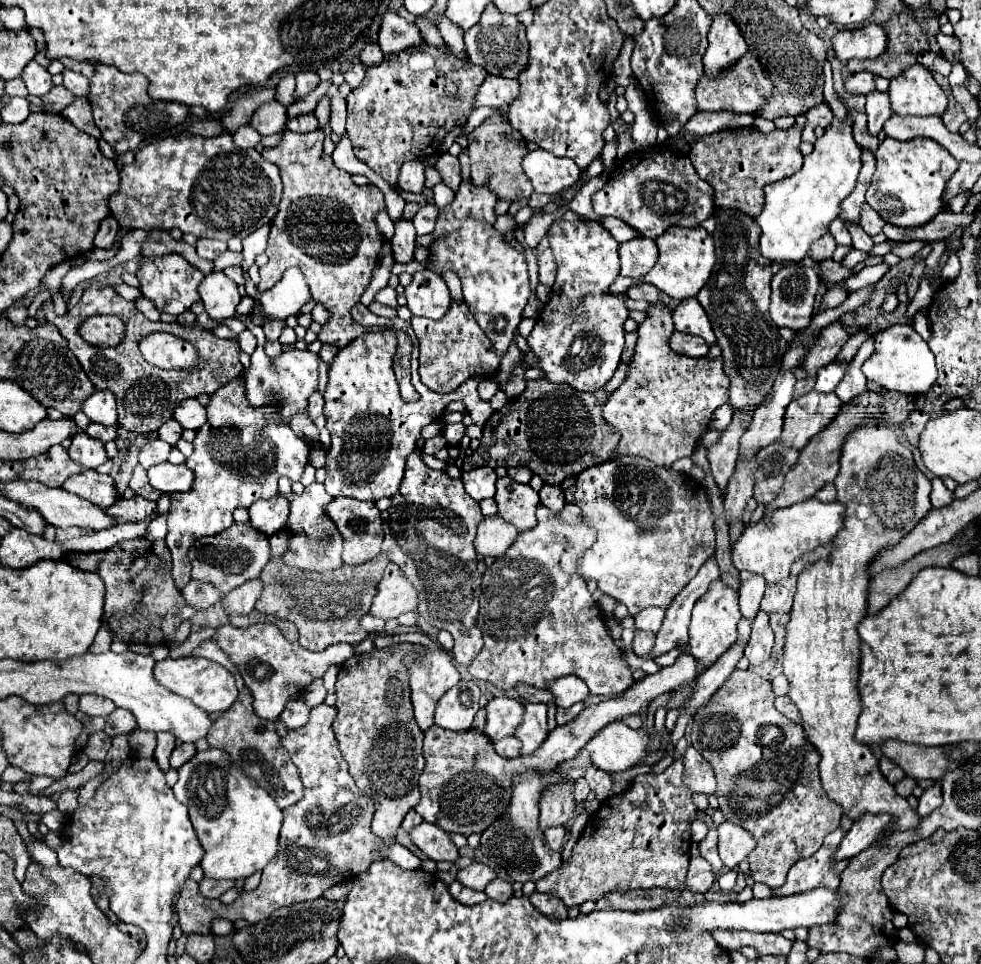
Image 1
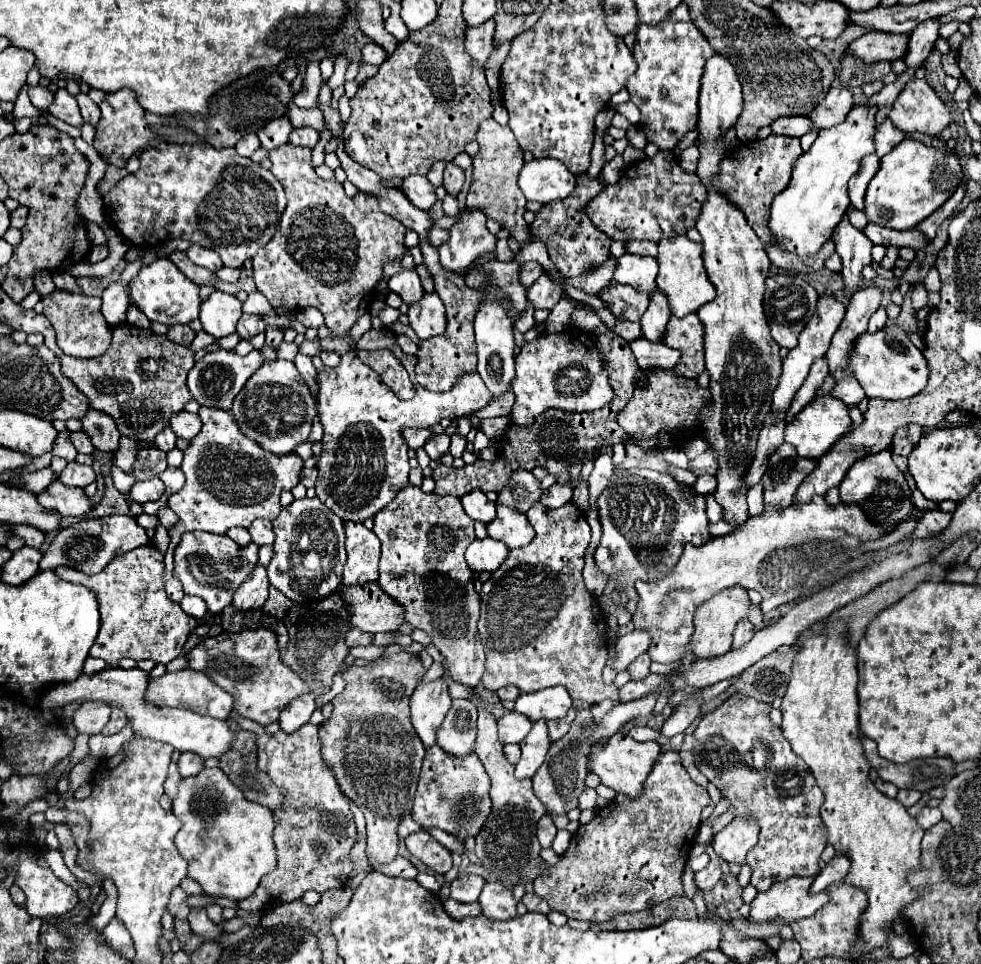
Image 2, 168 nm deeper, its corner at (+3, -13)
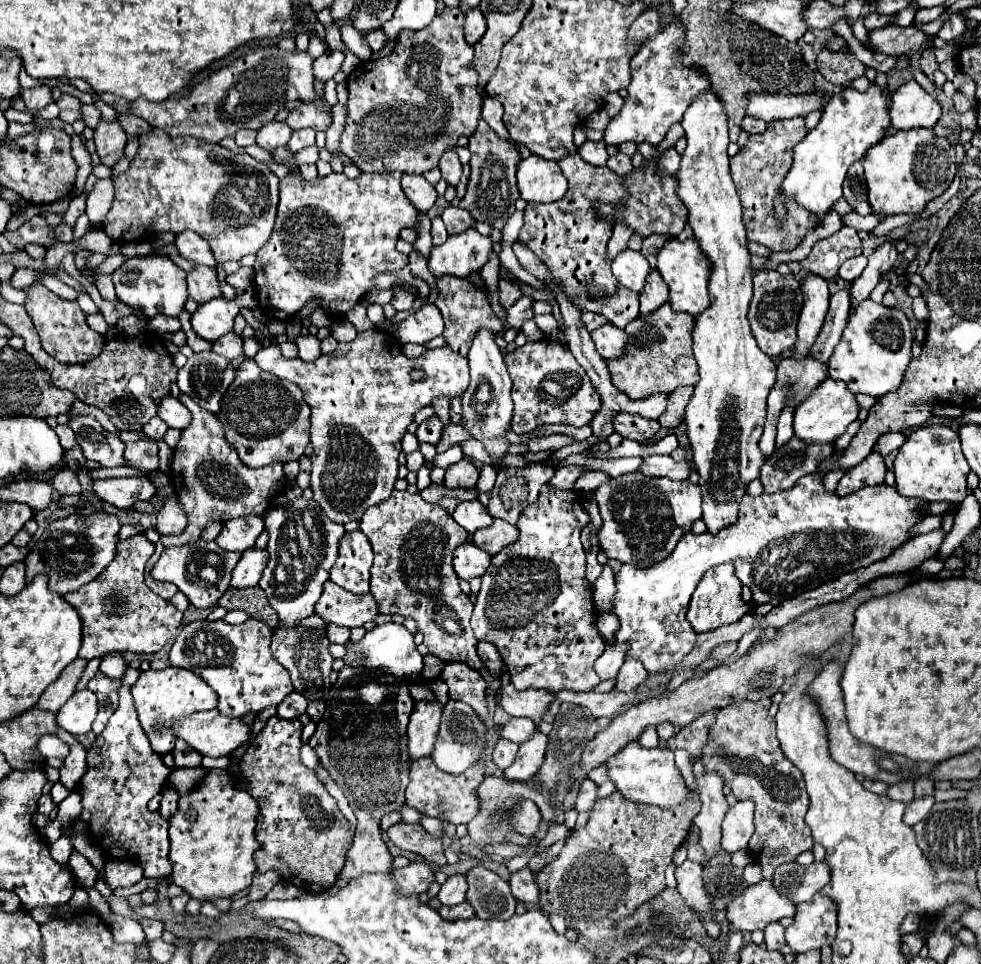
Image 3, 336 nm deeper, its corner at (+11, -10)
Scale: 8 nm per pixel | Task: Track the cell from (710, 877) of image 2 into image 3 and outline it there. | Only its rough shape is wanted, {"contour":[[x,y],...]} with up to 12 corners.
{"contour":[[695,779],[703,807],[693,823],[707,859],[717,855],[721,823],[729,809],[723,779]]}

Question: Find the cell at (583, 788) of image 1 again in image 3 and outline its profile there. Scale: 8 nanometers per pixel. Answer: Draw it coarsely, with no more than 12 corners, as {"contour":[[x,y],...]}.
{"contour":[[583,779],[575,809],[589,811],[597,799],[597,785]]}

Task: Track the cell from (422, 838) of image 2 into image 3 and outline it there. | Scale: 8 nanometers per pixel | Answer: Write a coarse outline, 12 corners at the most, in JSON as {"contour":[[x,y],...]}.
{"contour":[[397,823],[387,831],[403,851],[441,867],[447,863],[441,839],[421,825]]}

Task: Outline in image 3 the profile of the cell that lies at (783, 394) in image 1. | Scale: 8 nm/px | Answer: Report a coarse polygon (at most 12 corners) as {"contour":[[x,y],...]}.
{"contour":[[807,275],[805,303],[791,355],[803,359],[825,323],[829,289],[825,279]]}

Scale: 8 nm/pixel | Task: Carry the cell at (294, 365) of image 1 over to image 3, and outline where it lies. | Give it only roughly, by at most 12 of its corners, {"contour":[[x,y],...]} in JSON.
{"contour":[[253,359],[217,413],[249,467],[309,443],[299,385]]}

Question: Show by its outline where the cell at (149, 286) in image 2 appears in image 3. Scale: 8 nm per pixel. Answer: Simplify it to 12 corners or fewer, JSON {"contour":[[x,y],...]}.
{"contour":[[167,255],[131,257],[111,277],[147,317],[179,317],[185,271]]}

